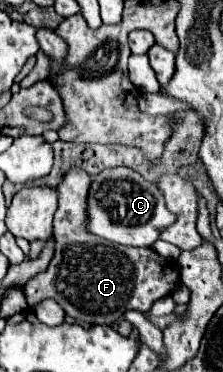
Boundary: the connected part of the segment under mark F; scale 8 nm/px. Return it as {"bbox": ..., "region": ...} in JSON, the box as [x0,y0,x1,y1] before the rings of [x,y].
{"bbox":[26,167,180,325],"region":[[[70,167],[58,185],[58,211],[54,215],[54,257],[44,273],[26,283],[28,305],[52,297],[78,323],[114,325],[128,309],[150,311],[152,303],[166,297],[180,285],[176,261],[160,257],[152,249],[120,247],[86,231],[86,195],[90,175]]]}

